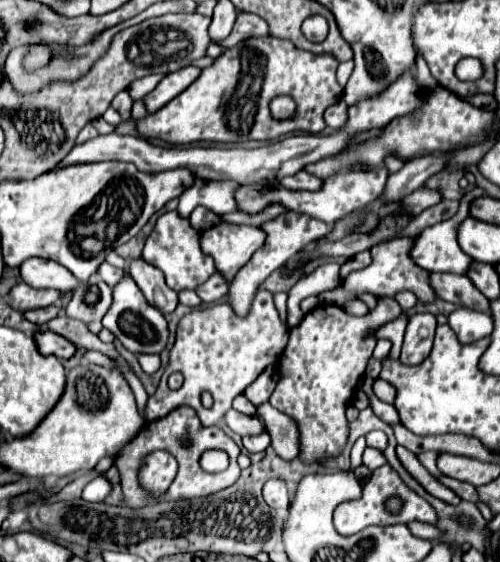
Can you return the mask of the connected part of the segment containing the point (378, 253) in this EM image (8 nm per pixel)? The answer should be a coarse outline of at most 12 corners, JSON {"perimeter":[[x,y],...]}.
{"perimeter":[[416,236],[370,248],[372,264],[322,292],[344,306],[362,294],[394,298],[402,290],[428,306],[438,300],[430,272],[410,250]]}

